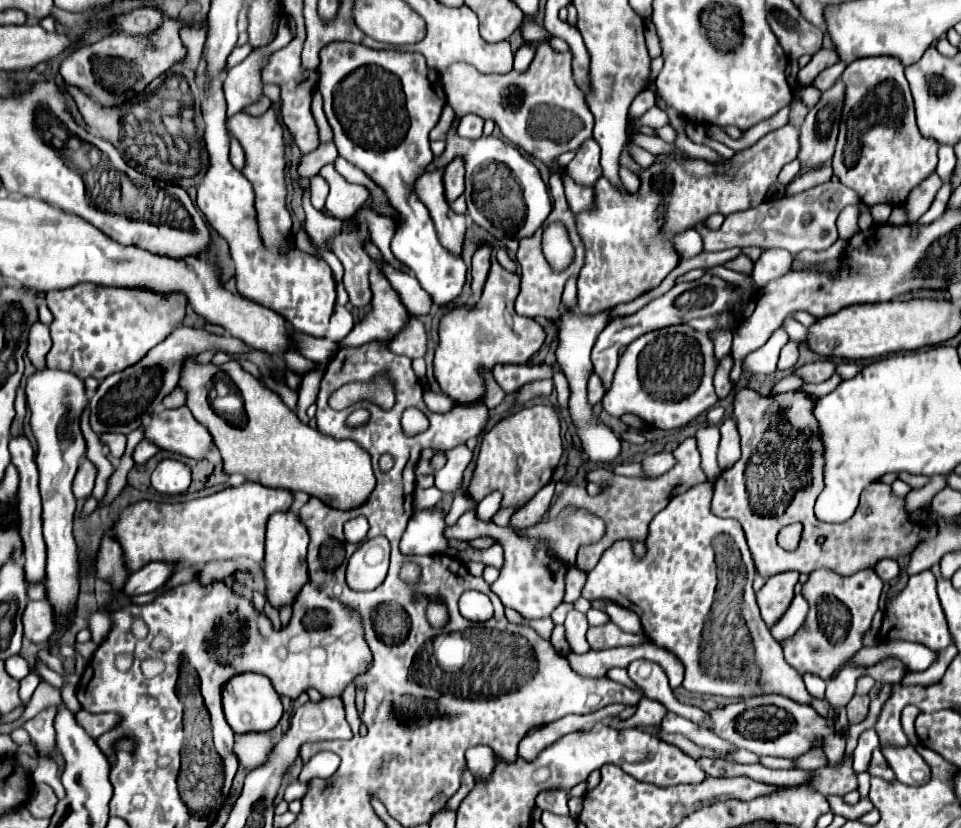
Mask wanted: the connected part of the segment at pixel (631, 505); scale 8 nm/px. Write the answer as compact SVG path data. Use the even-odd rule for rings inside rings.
M684 439L676 449L674 449L674 457L676 457L676 467L670 469L668 473L656 477L656 479L636 479L636 477L620 477L620 475L614 475L612 471L596 471L596 483L600 485L600 493L594 495L594 497L588 497L586 489L582 485L566 485L558 499L552 503L550 511L548 511L548 517L550 519L556 519L560 515L560 511L568 509L568 507L574 507L574 509L584 509L584 511L592 511L596 517L602 517L606 521L606 533L600 541L596 543L590 543L590 545L584 545L580 547L577 552L576 564L581 571L590 571L596 567L598 559L602 557L602 553L618 539L646 539L646 533L648 533L648 523L652 521L652 517L662 511L668 501L680 493L684 493L686 489L698 485L698 483L704 483L706 481L706 475L700 467L700 453L696 449L696 439Z

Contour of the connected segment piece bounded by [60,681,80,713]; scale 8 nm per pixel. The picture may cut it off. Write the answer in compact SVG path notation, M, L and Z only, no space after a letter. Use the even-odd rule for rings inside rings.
M66 681L66 685L64 685L60 691L62 691L62 699L66 701L66 705L76 713L76 711L80 709L80 703L76 701L76 687Z

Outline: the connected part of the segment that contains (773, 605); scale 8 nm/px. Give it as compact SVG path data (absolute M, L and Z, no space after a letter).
M798 571L776 573L766 579L764 587L756 593L758 607L762 611L762 619L768 627L772 627L790 607L794 599L794 585L798 581Z

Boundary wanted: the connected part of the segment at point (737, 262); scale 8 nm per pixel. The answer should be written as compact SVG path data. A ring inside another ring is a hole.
M738 255L736 259L732 259L732 261L728 261L728 263L724 263L724 267L728 267L728 269L732 269L732 271L740 271L740 273L752 273L752 267L754 267L754 263L752 263L752 259L750 257L746 257L746 255Z

